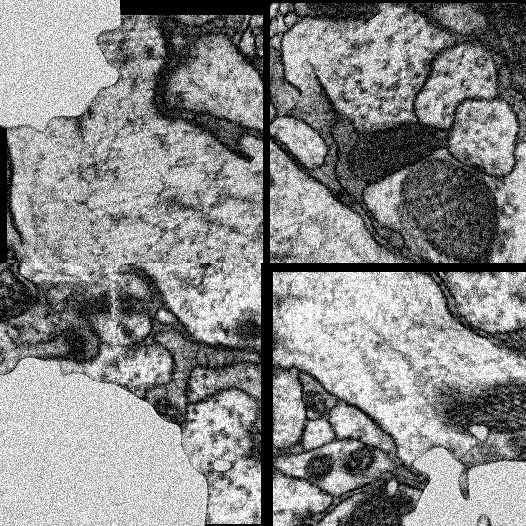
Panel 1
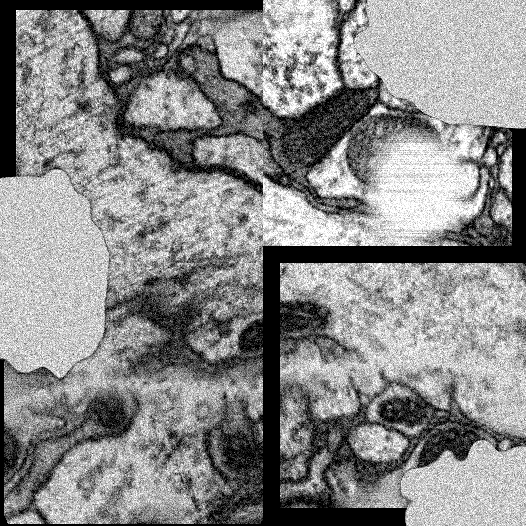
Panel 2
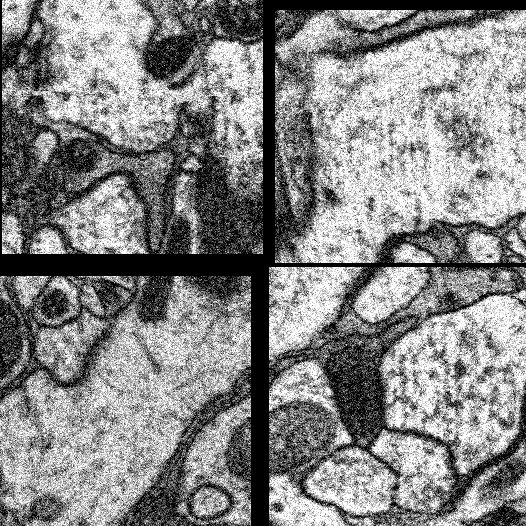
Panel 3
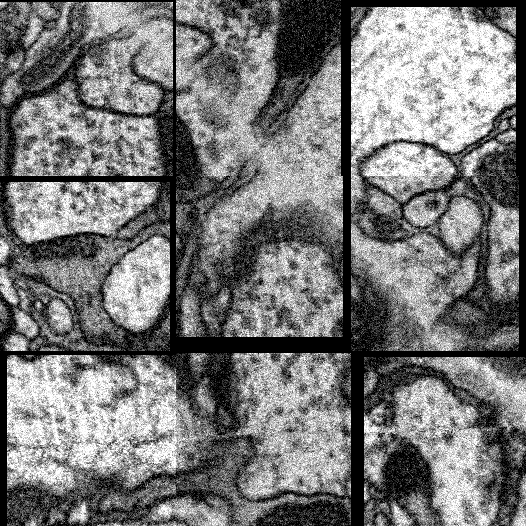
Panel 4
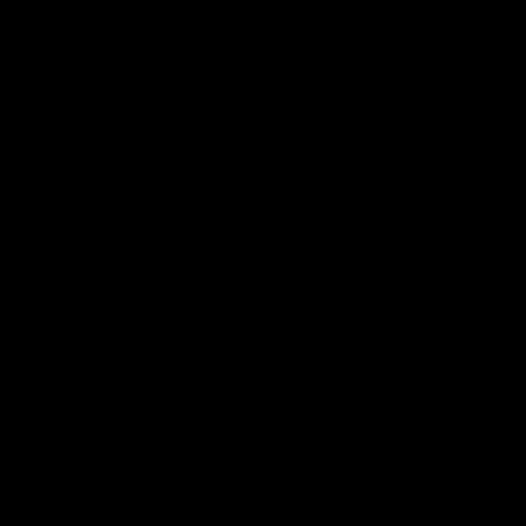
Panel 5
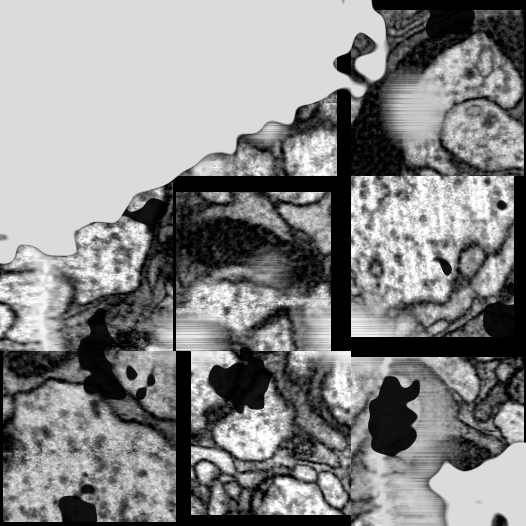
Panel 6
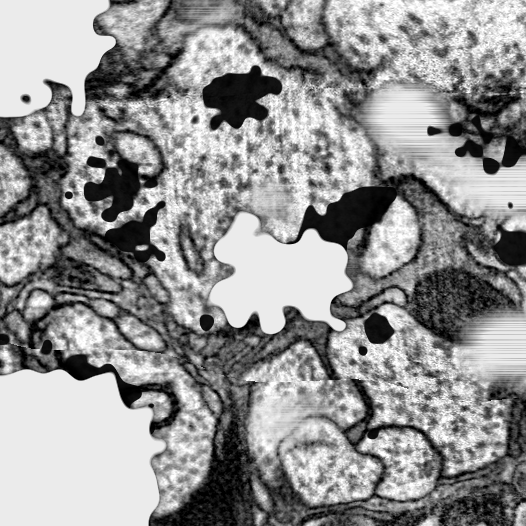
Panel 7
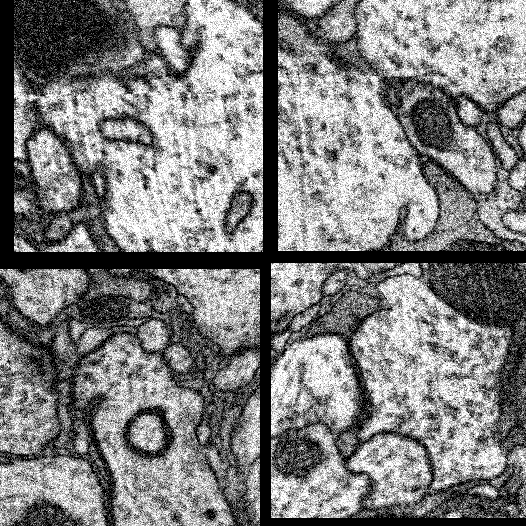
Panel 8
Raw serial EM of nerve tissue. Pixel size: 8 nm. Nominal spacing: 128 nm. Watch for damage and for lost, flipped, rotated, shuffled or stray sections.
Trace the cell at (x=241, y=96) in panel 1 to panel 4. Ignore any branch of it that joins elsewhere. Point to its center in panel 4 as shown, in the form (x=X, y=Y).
(x=58, y=316)

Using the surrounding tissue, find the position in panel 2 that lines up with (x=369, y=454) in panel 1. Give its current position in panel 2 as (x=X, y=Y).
(x=426, y=402)

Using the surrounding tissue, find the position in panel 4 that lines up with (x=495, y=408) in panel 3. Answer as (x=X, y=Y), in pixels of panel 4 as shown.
(x=40, y=139)

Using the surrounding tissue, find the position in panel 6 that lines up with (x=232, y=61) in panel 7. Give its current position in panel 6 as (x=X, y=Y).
(x=65, y=422)

